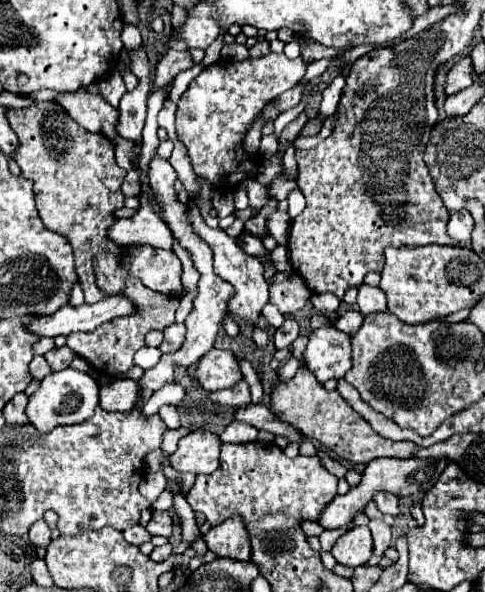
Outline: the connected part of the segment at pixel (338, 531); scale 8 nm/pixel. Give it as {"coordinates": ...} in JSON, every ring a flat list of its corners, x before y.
{"coordinates":[[349,526,335,528,335,530,323,530,323,534,319,536,319,540,321,540,321,552,329,552,329,550,335,546,335,542,337,542,347,530,349,530]]}

